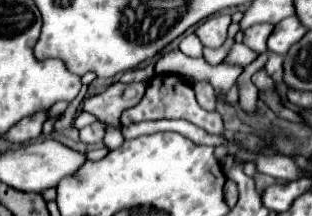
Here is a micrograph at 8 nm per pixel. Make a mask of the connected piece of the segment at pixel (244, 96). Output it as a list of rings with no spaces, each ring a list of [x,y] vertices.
[[[261,54],[255,62],[251,62],[249,66],[243,68],[243,74],[239,76],[237,84],[239,84],[239,104],[247,110],[253,112],[255,110],[255,102],[257,102],[257,88],[251,82],[251,76],[265,66],[265,62],[269,60],[269,54]]]

